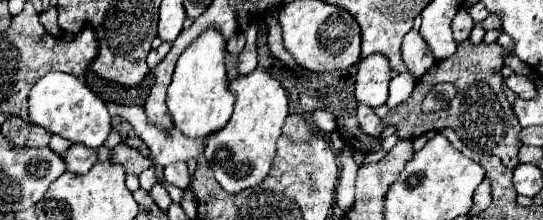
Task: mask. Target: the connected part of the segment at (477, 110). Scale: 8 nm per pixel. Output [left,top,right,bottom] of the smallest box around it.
[383,41,521,169]

